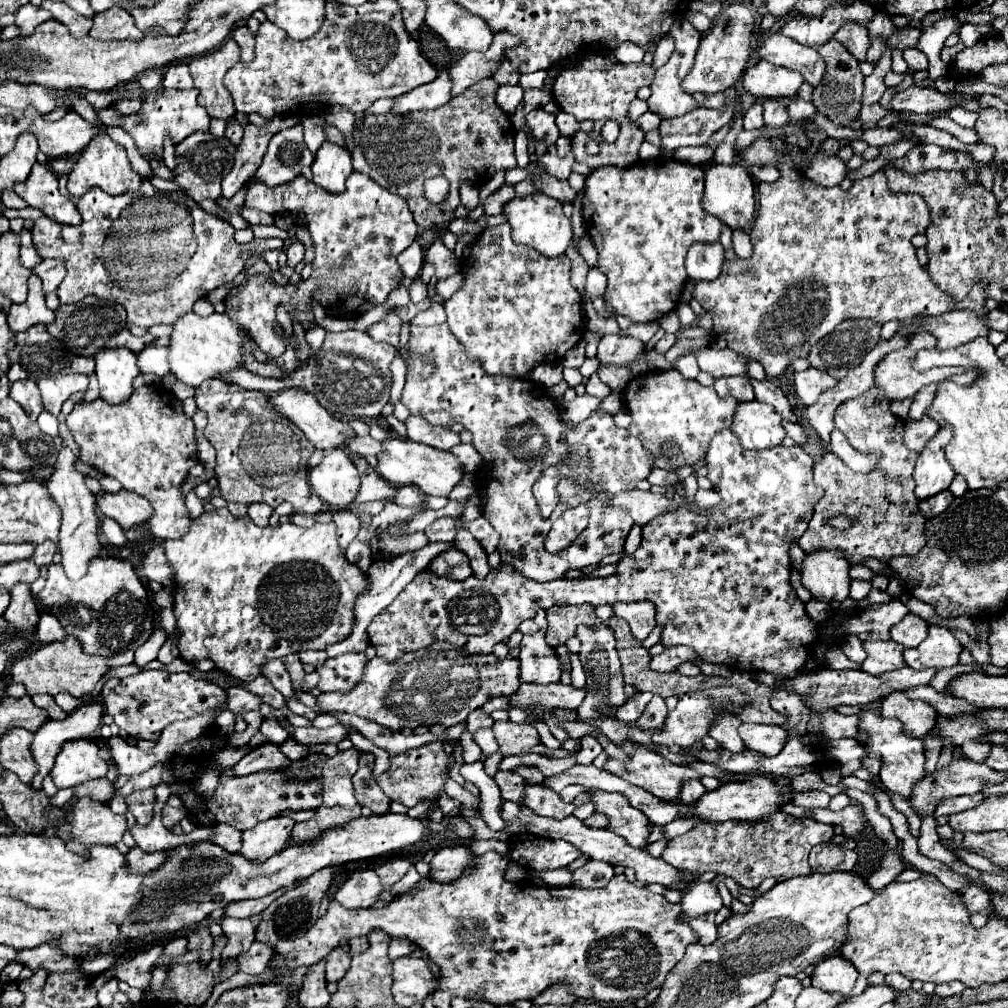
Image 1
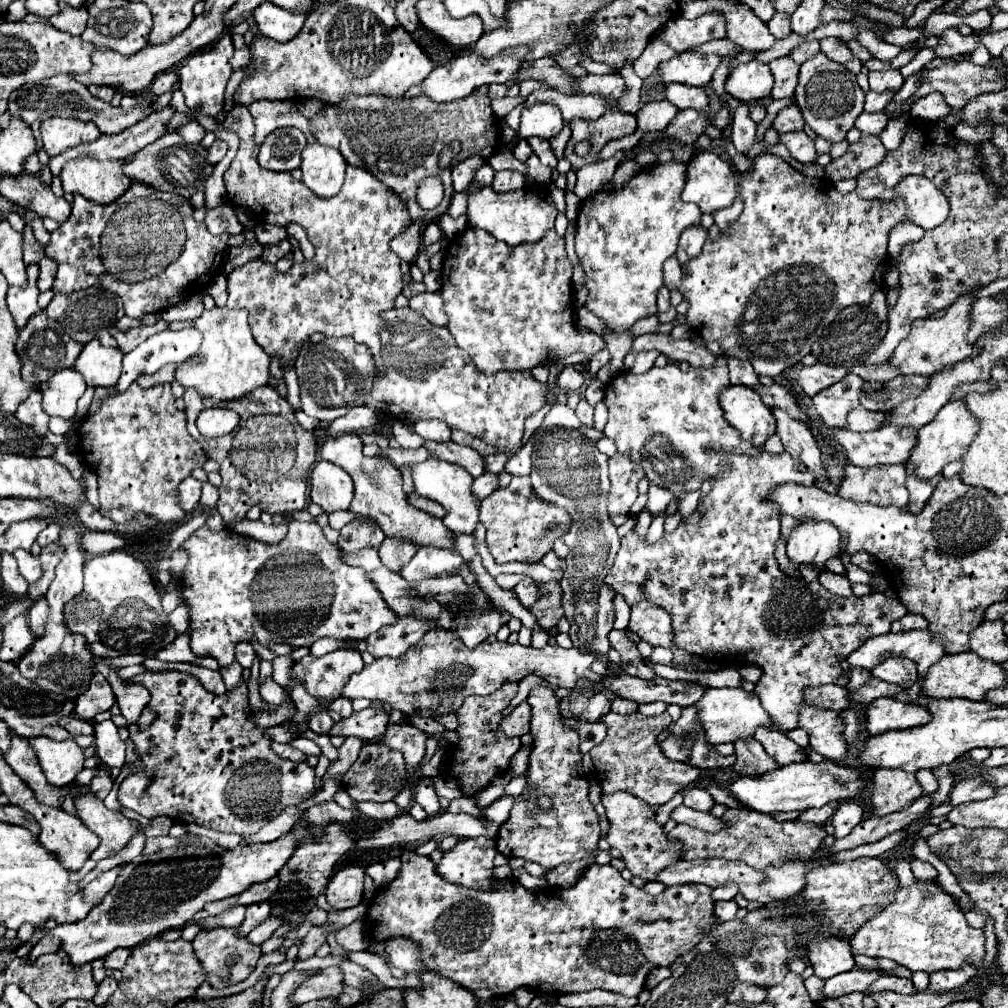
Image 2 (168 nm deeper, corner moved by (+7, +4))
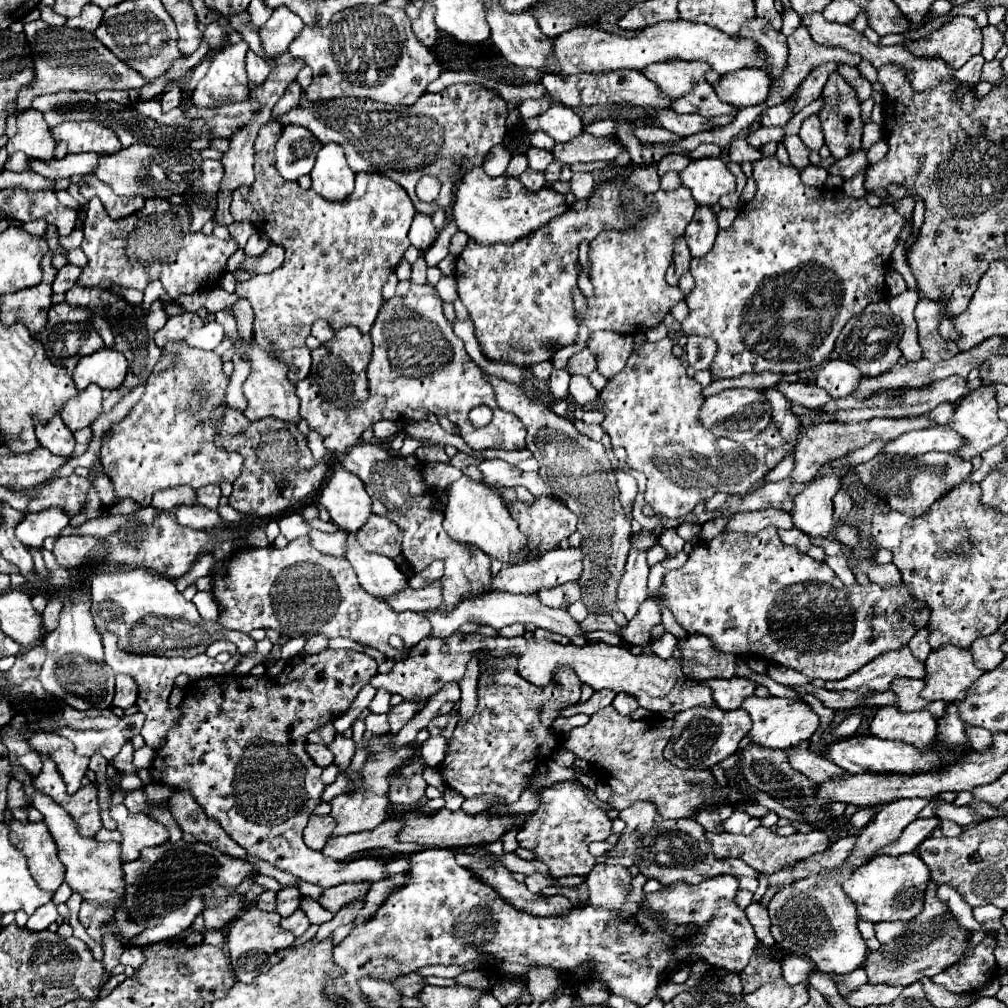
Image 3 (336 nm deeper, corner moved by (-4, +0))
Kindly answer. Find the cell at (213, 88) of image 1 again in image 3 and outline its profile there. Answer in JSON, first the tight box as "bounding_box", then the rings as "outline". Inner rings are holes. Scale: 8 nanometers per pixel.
{"bounding_box":[193,42,249,108],"outline":[[[237,42],[211,60],[207,76],[193,90],[193,104],[197,108],[215,108],[229,102],[243,102],[249,96],[247,72],[245,72],[245,54],[247,42]]]}

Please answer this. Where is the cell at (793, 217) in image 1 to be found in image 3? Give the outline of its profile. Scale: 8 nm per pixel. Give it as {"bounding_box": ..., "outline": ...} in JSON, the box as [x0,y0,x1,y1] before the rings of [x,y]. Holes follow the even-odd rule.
{"bounding_box":[681,156,905,380],"outline":[[[775,156],[761,158],[761,160],[753,162],[753,180],[755,180],[755,184],[769,184],[769,188],[759,186],[757,192],[755,192],[755,198],[751,202],[747,202],[739,210],[739,214],[737,214],[735,222],[731,224],[731,228],[729,230],[719,230],[717,240],[713,244],[713,250],[707,252],[707,256],[691,260],[691,274],[695,278],[695,288],[687,296],[689,316],[681,322],[681,330],[687,336],[697,334],[697,336],[707,336],[707,338],[715,340],[717,354],[715,354],[715,358],[713,358],[713,362],[709,366],[709,370],[713,374],[713,380],[735,378],[735,376],[741,376],[741,374],[759,374],[759,372],[765,372],[765,370],[793,374],[793,372],[801,372],[801,370],[807,370],[807,368],[813,368],[813,366],[819,366],[819,364],[827,362],[833,348],[835,348],[835,340],[837,340],[841,328],[845,326],[845,322],[849,318],[857,316],[859,312],[863,312],[867,304],[887,298],[885,268],[887,268],[887,264],[891,260],[893,248],[897,246],[897,236],[899,236],[899,232],[901,232],[901,228],[905,224],[905,218],[889,204],[881,204],[877,208],[871,208],[865,198],[849,198],[839,188],[827,190],[827,188],[809,188],[809,186],[805,186],[801,182],[801,178],[799,178],[799,172],[793,166],[781,164]],[[787,326],[793,328],[791,344],[787,344]]]}

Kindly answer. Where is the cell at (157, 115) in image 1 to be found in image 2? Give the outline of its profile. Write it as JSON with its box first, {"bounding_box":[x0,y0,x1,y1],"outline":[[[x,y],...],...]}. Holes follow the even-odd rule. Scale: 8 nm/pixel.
{"bounding_box":[178,120,206,142],"outline":[[[190,120],[188,124],[184,124],[184,126],[178,128],[178,134],[180,134],[186,142],[200,142],[200,140],[206,136],[206,130],[204,130],[196,120]]]}

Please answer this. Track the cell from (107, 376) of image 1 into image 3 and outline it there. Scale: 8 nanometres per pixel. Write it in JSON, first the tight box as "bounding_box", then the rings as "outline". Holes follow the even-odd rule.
{"bounding_box":[73,348,127,392],"outline":[[[101,348],[91,356],[83,356],[73,372],[73,382],[81,392],[87,384],[97,384],[101,388],[115,390],[123,384],[127,374],[127,360],[121,352],[113,348]]]}

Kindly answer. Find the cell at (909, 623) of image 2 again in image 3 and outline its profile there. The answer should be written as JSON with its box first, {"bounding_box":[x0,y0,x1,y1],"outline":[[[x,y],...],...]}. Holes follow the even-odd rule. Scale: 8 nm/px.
{"bounding_box":[909,628,931,662],"outline":[[[923,628],[923,630],[919,630],[919,632],[915,632],[915,636],[909,640],[909,648],[911,648],[911,652],[913,652],[913,656],[915,658],[919,658],[921,662],[925,662],[927,660],[927,656],[929,656],[929,652],[931,652],[931,646],[929,646],[929,642],[927,642],[927,638],[929,638],[929,630],[927,628]]]}

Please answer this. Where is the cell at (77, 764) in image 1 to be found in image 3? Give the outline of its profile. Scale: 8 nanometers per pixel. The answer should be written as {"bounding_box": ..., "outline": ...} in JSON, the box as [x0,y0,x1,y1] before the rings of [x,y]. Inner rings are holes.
{"bounding_box":[29,732,89,794],"outline":[[[37,732],[29,740],[31,750],[39,752],[39,756],[51,756],[59,768],[63,782],[67,784],[67,794],[75,794],[81,788],[81,778],[87,772],[89,758],[77,756],[73,744],[53,732]]]}

